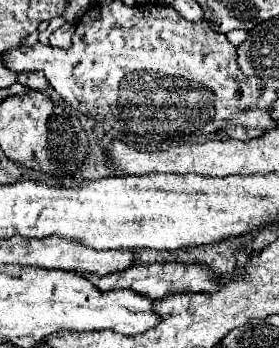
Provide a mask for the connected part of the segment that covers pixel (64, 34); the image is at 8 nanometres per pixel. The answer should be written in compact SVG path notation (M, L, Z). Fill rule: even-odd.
M72 24L60 26L58 30L54 30L50 34L50 46L54 46L54 48L70 48L72 34L74 34L74 26Z

